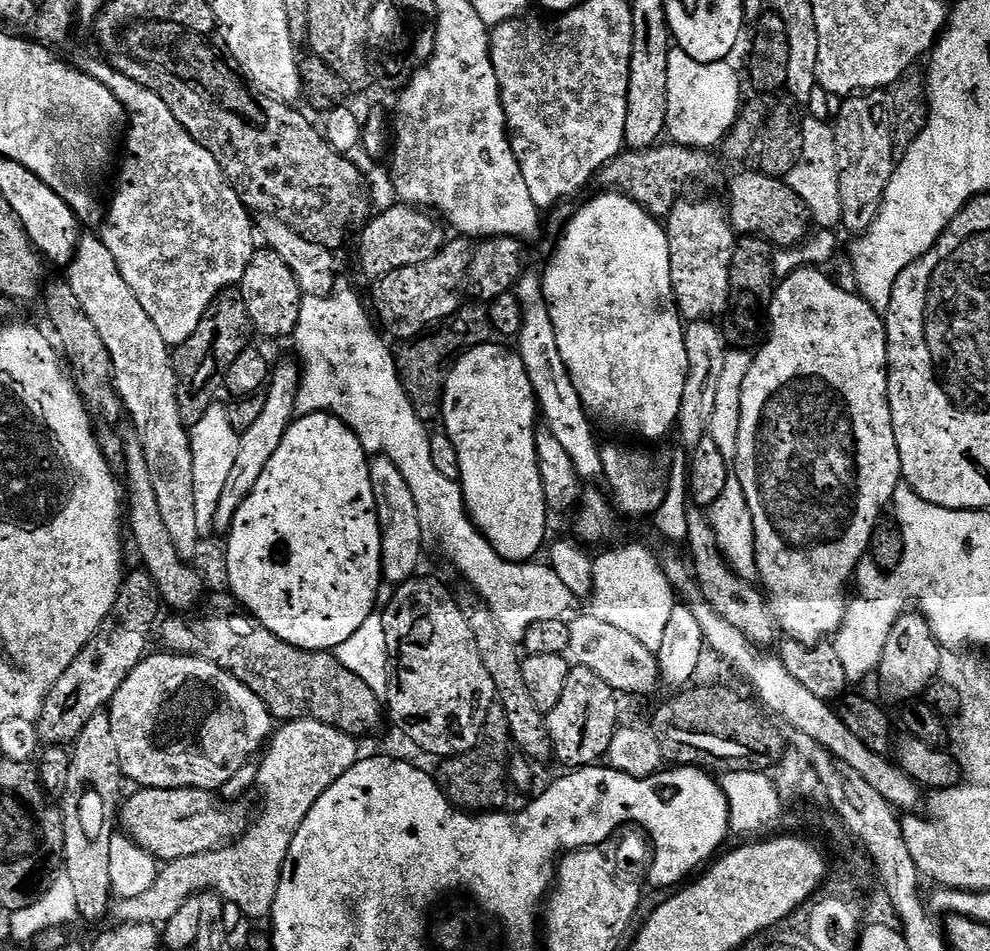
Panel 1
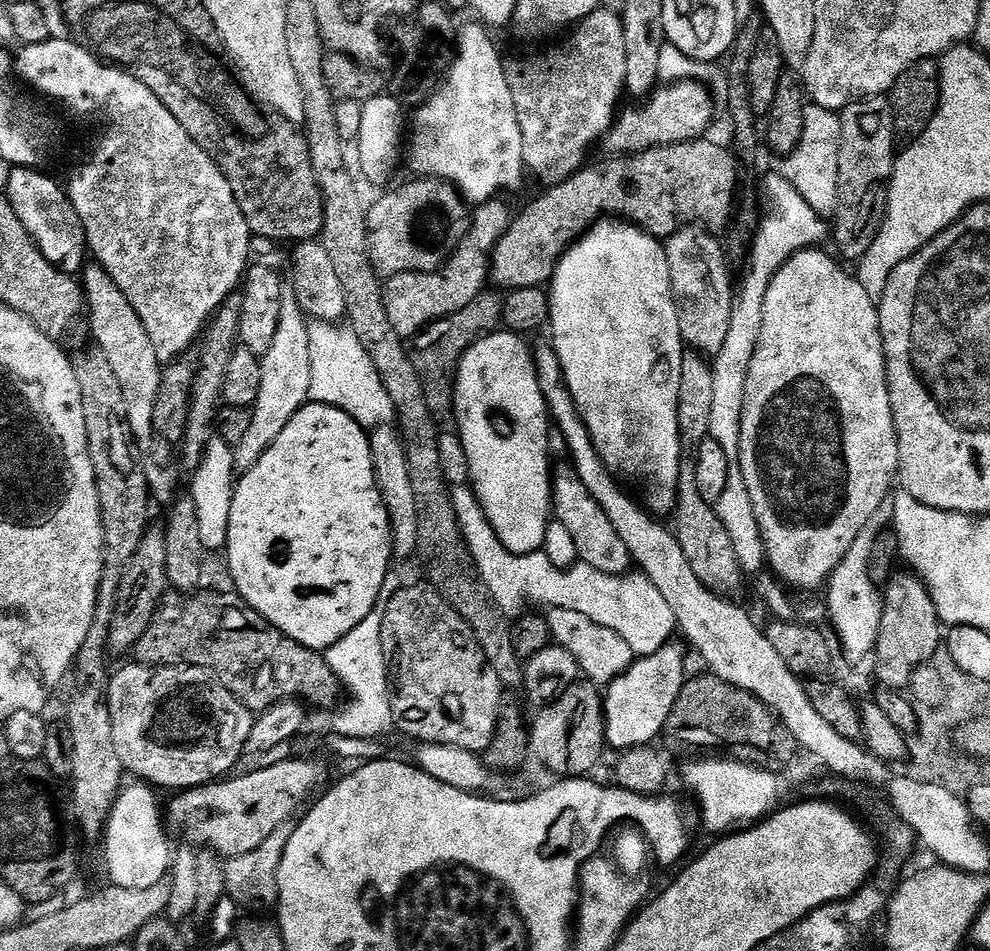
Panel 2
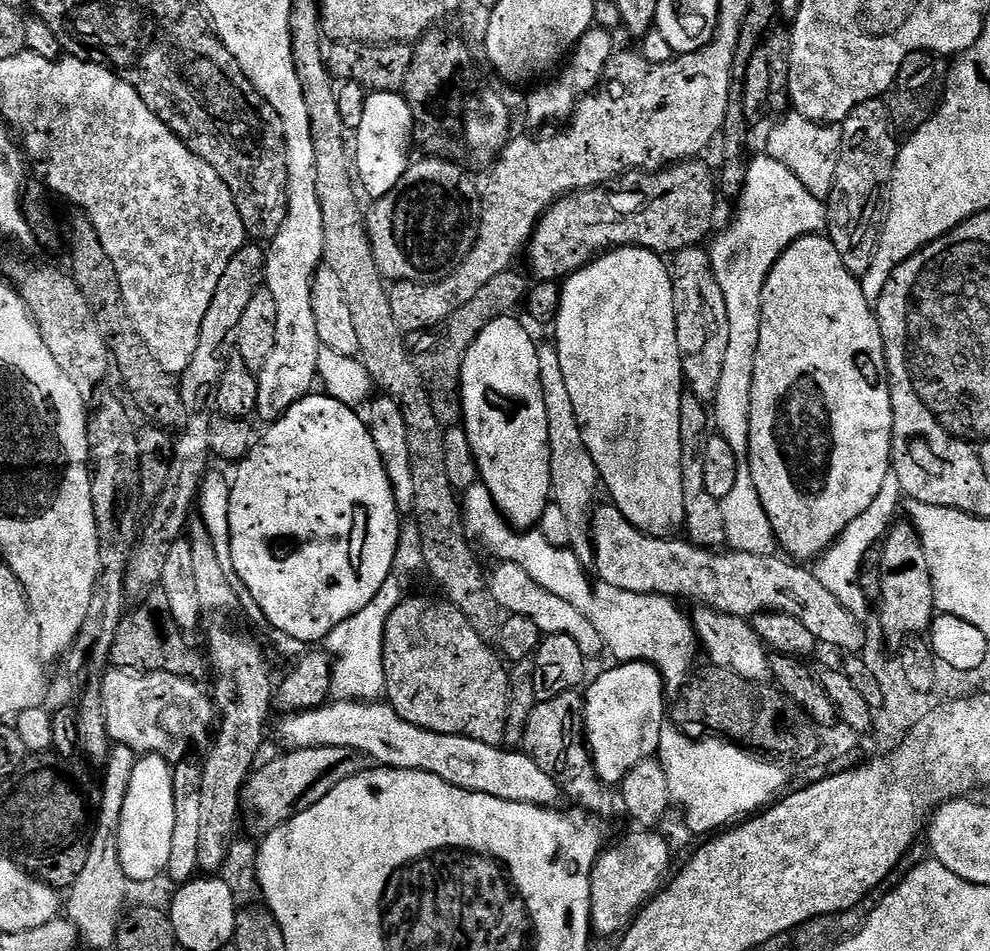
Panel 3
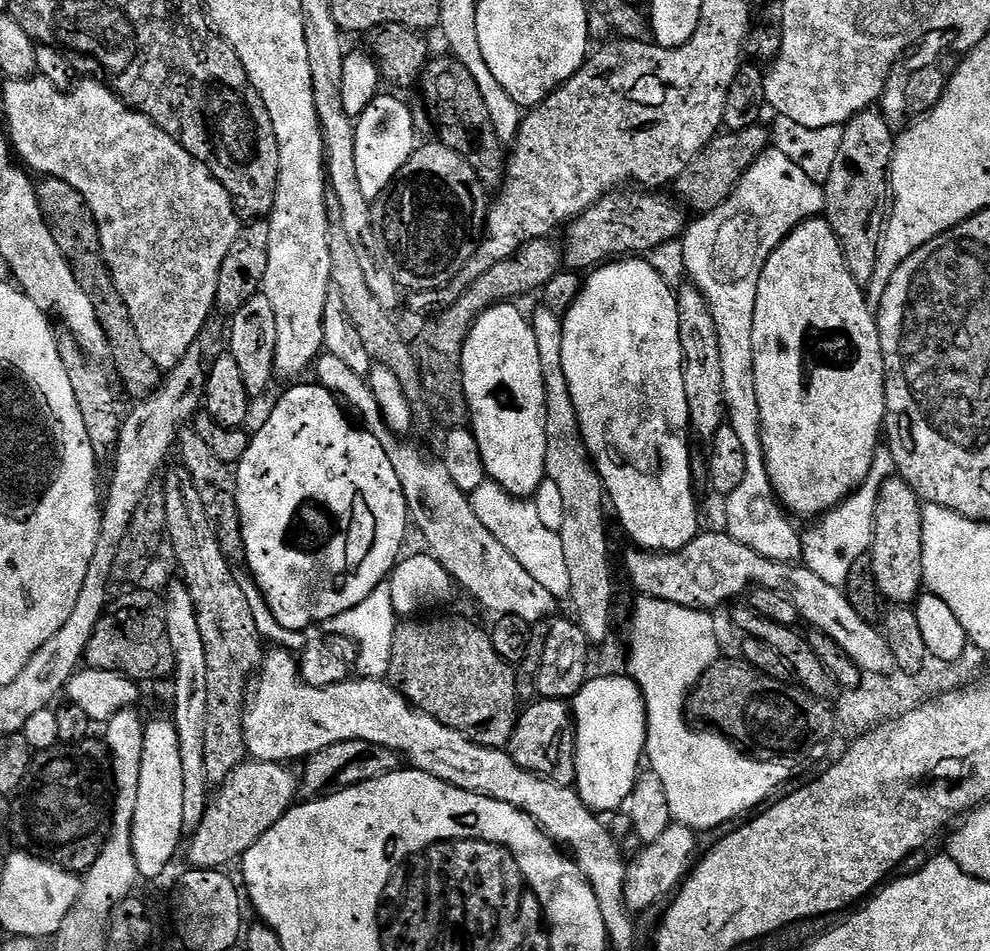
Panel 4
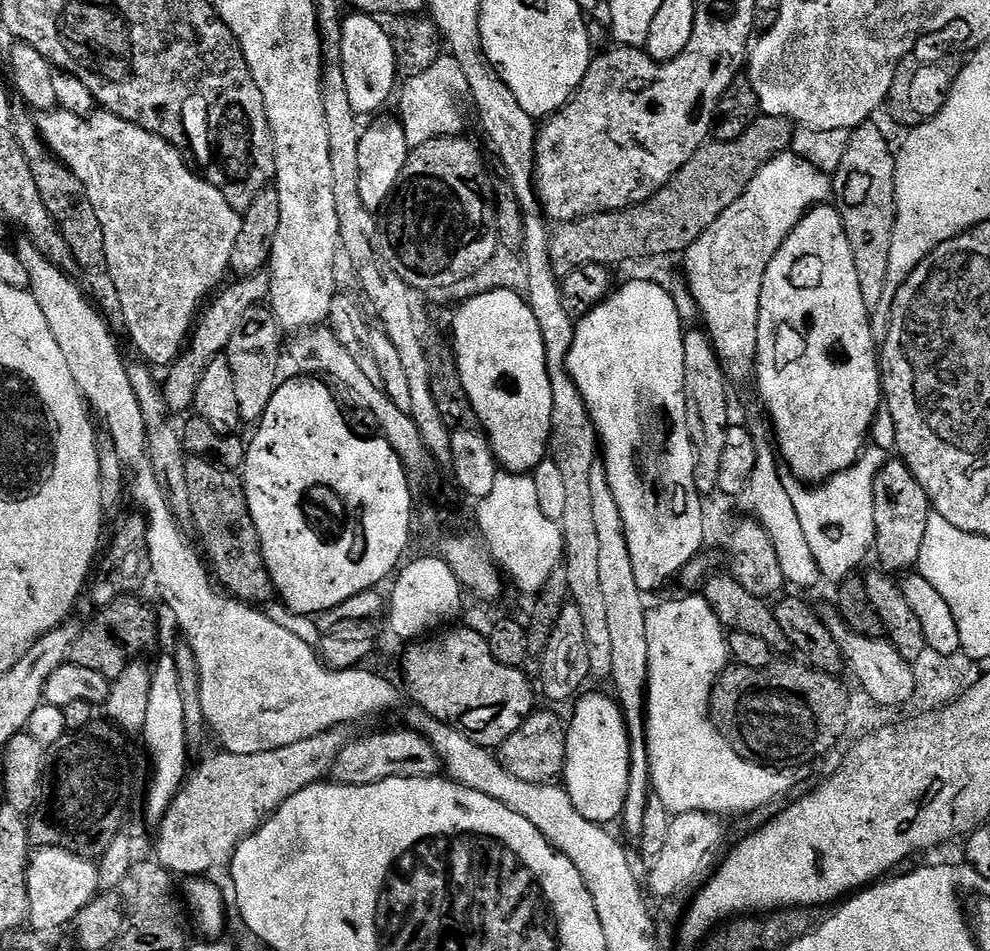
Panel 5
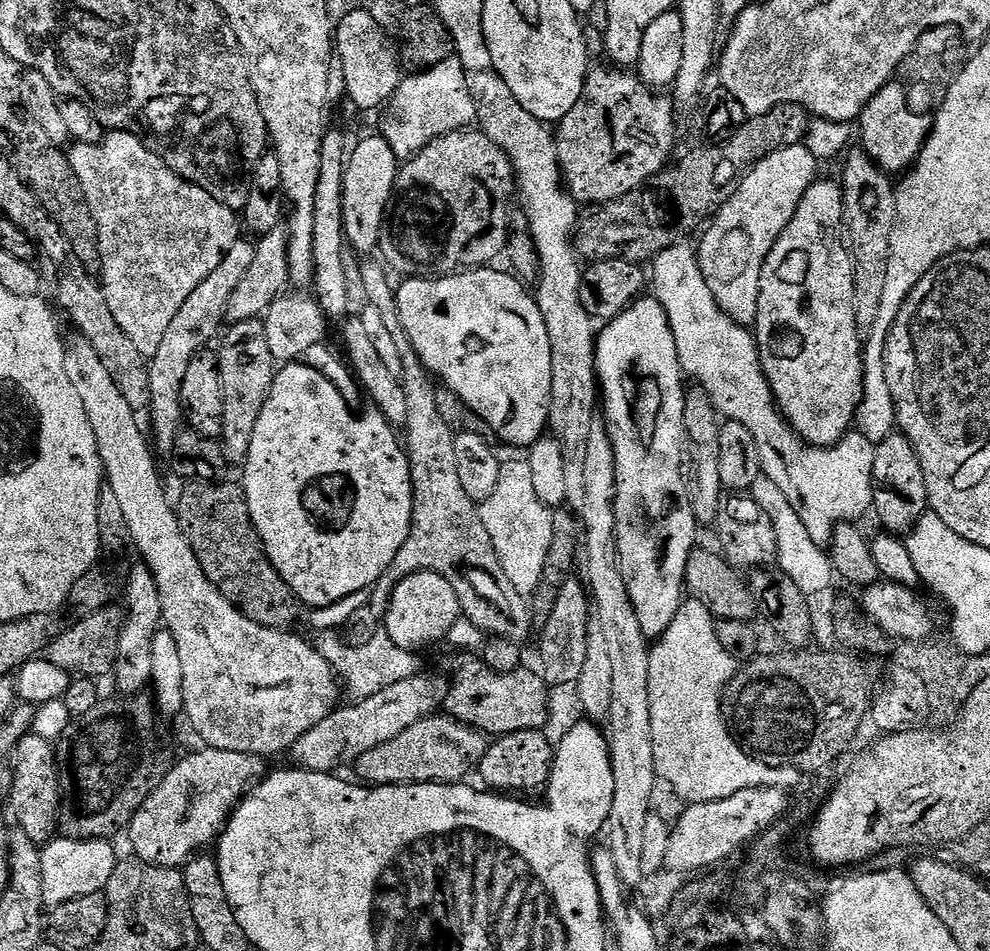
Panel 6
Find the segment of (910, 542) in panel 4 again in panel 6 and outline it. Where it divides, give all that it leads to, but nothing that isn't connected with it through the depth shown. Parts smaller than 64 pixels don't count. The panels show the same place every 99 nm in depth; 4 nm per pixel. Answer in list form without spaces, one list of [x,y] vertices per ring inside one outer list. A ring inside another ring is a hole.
[[[892,430],[889,436],[878,440],[874,450],[874,474],[872,475],[872,507],[874,516],[880,519],[885,533],[907,534],[920,517],[929,511],[928,491],[918,462],[918,454],[904,433]]]

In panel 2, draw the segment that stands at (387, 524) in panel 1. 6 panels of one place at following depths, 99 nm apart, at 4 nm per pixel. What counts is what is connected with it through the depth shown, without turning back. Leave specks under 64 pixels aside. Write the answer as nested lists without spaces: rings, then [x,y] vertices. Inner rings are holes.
[[[383,424],[380,428],[371,429],[370,458],[374,462],[376,485],[382,494],[382,502],[386,506],[386,514],[392,531],[392,555],[416,556],[418,546],[418,510],[414,506],[414,489],[410,483],[410,466],[406,466],[406,450],[400,433],[392,424]]]

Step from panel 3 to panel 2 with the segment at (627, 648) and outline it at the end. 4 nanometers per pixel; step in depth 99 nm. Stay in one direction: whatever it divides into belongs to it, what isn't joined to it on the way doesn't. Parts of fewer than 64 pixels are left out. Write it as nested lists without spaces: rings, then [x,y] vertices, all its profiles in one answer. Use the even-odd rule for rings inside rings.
[[[457,487],[454,499],[466,546],[474,558],[482,582],[501,612],[520,614],[527,609],[524,608],[527,604],[537,604],[540,610],[578,610],[578,614],[586,614],[590,622],[598,622],[598,626],[606,626],[606,630],[617,632],[628,643],[636,658],[654,654],[673,639],[677,631],[674,610],[670,610],[658,586],[654,586],[654,582],[647,580],[643,574],[607,576],[594,570],[594,566],[579,562],[567,570],[555,568],[543,550],[519,556],[502,546],[471,487]]]

